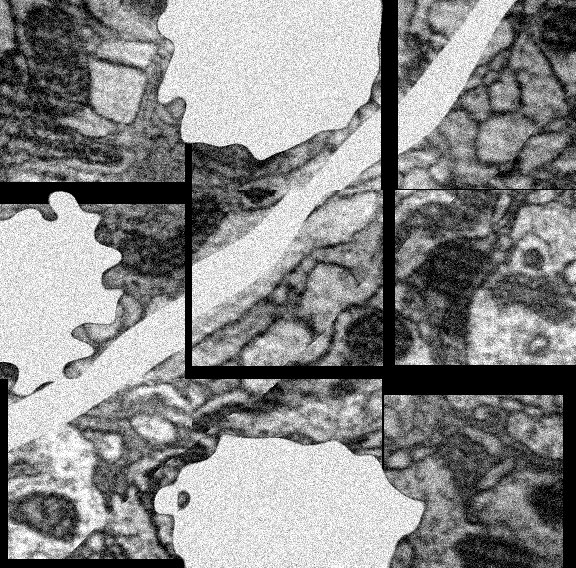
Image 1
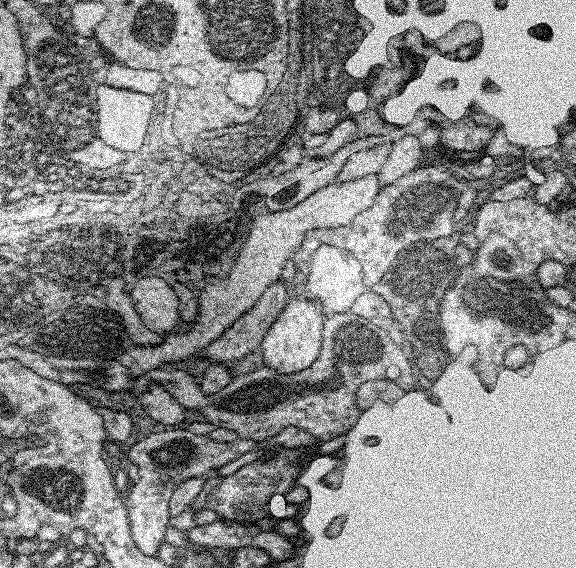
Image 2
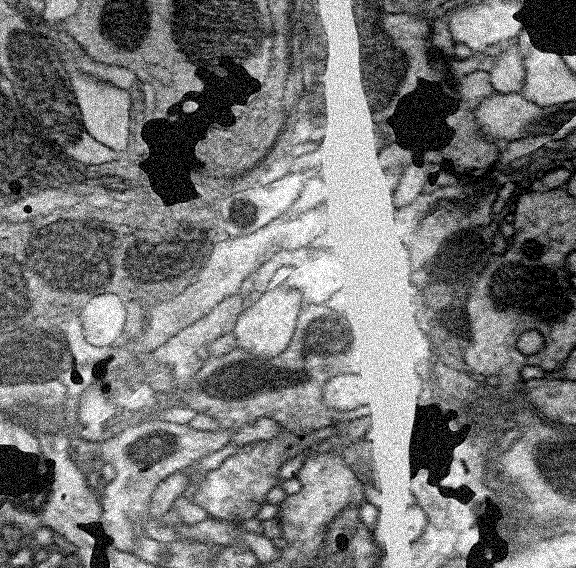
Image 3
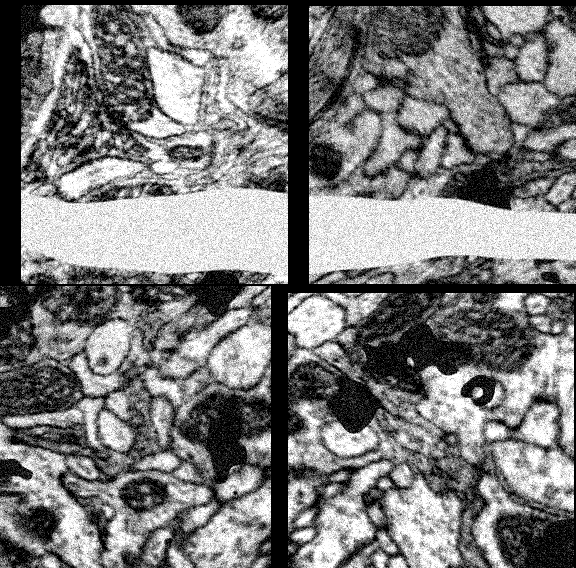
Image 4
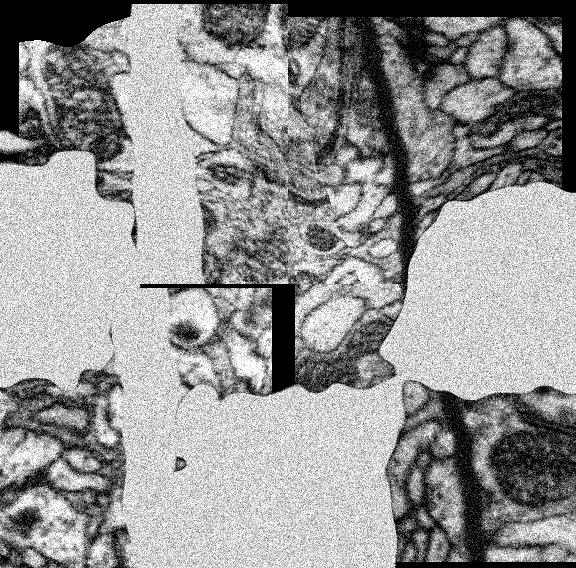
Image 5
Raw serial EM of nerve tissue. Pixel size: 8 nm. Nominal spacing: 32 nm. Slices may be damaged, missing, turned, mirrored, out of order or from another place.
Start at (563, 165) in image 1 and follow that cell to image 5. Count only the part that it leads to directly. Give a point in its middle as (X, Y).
(525, 141)

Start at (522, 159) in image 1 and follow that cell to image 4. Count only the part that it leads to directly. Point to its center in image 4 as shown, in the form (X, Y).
(549, 141)

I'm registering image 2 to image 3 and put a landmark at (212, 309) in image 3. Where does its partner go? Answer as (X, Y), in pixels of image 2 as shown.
(260, 295)

